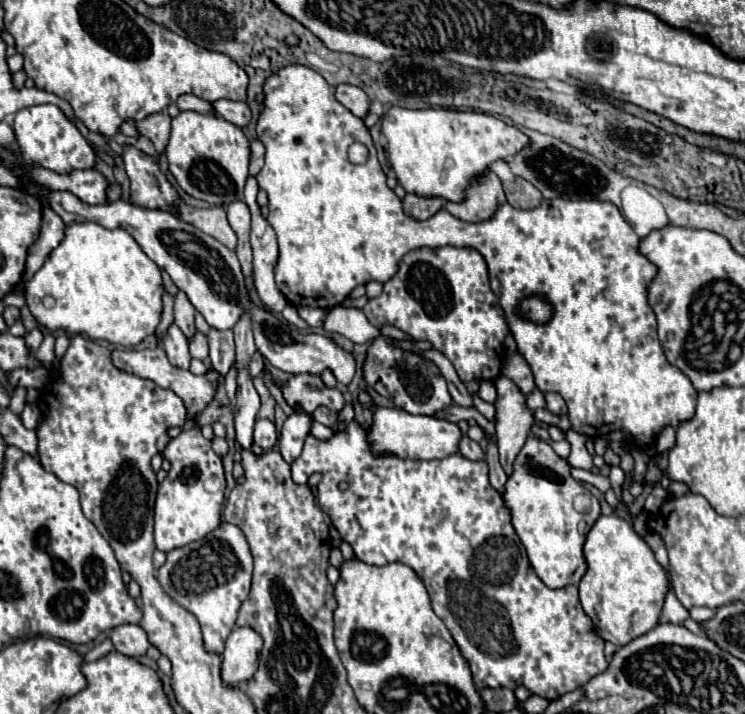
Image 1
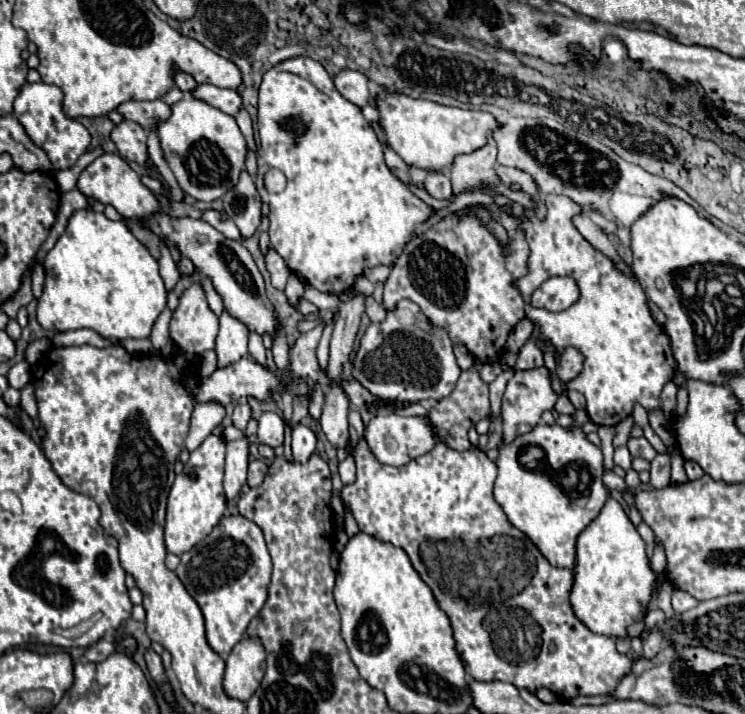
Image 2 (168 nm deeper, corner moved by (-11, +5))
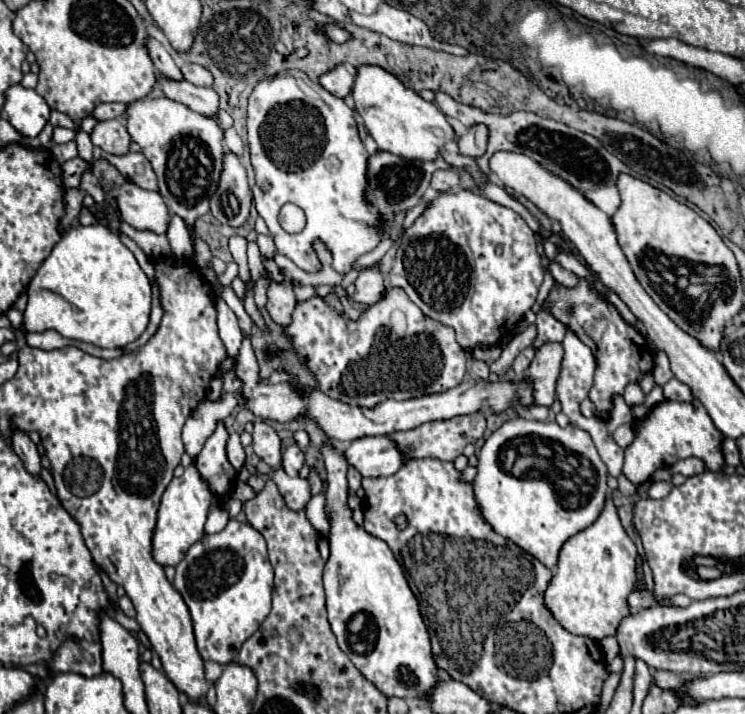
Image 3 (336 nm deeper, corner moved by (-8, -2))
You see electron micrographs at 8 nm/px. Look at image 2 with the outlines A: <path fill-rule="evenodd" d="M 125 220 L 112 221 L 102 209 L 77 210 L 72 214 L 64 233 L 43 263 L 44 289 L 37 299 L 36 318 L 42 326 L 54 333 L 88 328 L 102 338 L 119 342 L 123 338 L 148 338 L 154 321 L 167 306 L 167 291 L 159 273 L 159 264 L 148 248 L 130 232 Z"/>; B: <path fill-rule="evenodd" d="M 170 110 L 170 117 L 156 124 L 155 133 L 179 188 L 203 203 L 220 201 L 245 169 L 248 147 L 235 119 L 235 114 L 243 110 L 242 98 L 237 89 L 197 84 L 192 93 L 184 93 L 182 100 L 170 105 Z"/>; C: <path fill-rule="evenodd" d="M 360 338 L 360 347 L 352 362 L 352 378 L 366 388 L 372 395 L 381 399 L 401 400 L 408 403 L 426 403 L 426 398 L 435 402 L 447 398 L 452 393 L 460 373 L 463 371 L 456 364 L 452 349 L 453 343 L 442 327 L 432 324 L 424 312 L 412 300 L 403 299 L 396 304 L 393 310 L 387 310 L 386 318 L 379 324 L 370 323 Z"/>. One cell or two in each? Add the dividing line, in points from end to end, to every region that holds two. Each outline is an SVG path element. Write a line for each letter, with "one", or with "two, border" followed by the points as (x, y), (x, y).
A: one
B: two, border (190, 94), (212, 106), (234, 117)
C: one

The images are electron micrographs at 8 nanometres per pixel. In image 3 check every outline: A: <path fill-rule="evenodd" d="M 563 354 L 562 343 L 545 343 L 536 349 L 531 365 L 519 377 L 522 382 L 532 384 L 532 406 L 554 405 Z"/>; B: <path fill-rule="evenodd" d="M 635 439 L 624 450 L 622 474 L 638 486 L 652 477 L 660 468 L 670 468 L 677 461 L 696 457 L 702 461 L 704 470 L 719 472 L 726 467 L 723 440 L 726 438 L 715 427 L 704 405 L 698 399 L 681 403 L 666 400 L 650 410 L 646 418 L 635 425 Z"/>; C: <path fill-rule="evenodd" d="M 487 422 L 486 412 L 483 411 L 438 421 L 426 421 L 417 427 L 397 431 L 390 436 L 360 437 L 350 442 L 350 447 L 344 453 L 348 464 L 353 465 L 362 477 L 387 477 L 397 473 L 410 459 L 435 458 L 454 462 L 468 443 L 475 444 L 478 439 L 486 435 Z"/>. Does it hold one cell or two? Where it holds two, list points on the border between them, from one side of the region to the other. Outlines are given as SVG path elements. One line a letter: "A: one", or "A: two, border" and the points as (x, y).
A: one
B: one
C: two, border (390, 435), (399, 447), (410, 458)

